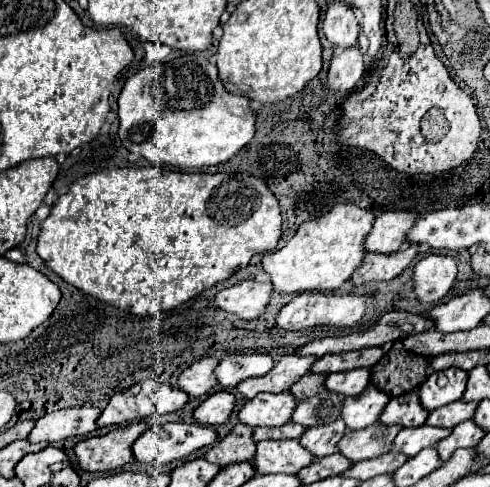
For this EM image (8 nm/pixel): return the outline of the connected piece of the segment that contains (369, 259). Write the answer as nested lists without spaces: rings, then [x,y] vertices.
[[[407,246],[405,250],[395,254],[365,254],[363,264],[355,270],[351,282],[353,286],[363,286],[369,282],[393,280],[409,266],[415,254],[417,254],[417,246]]]

